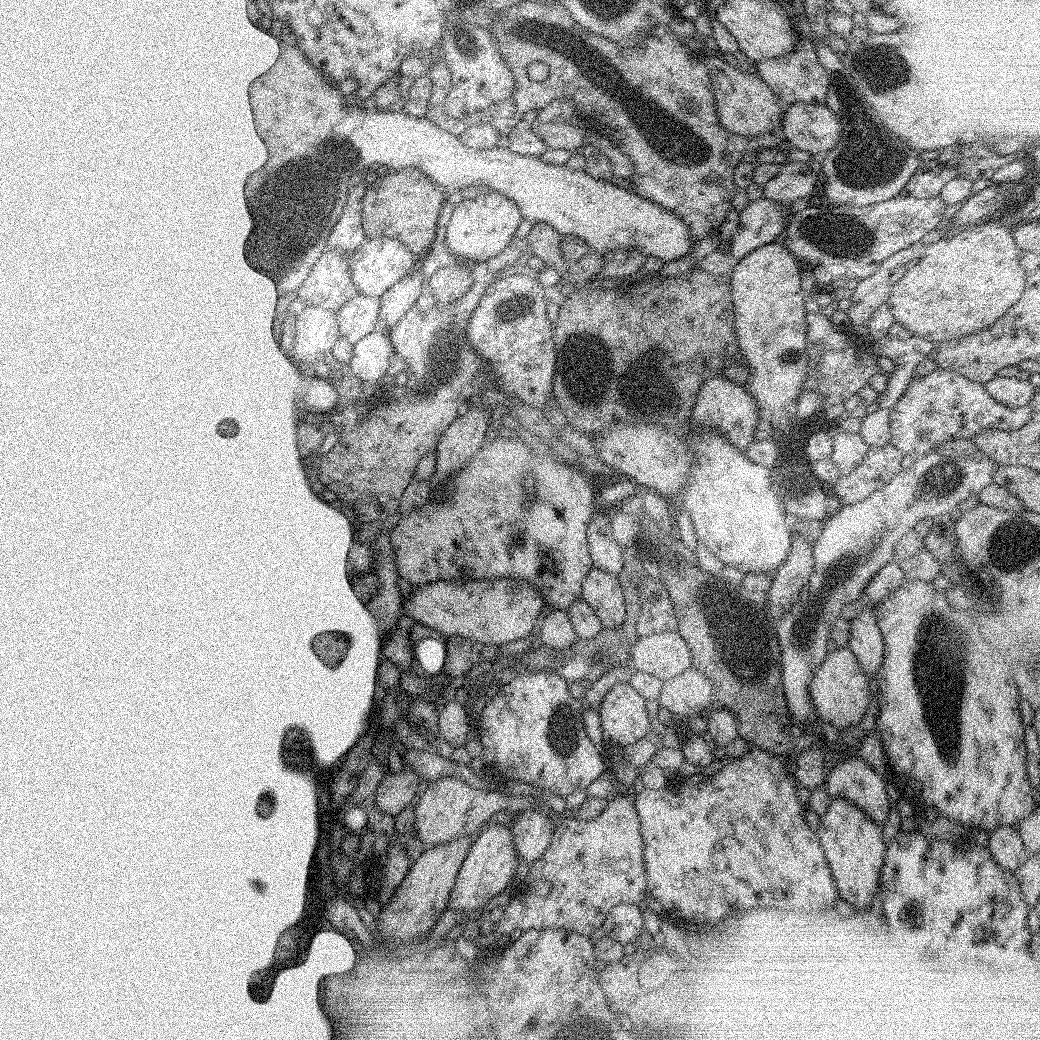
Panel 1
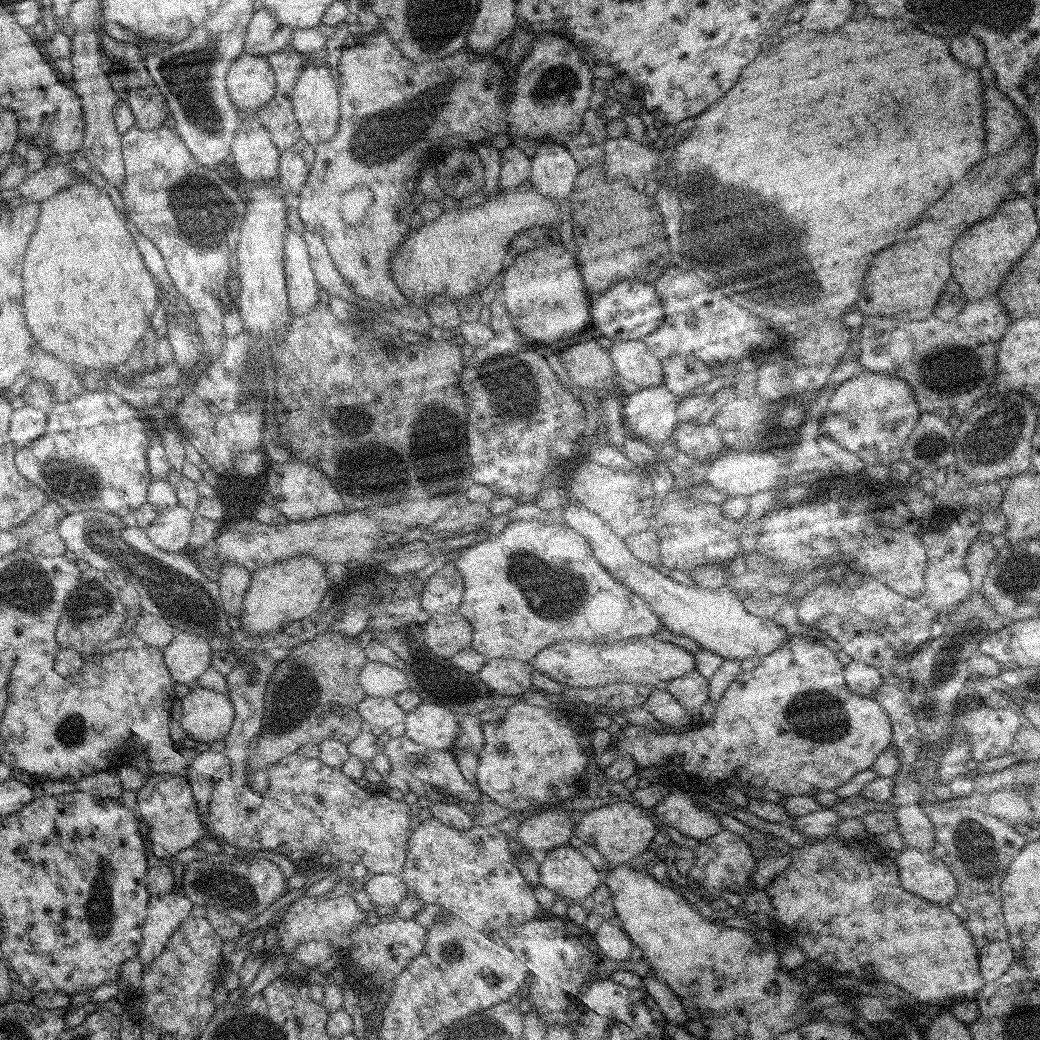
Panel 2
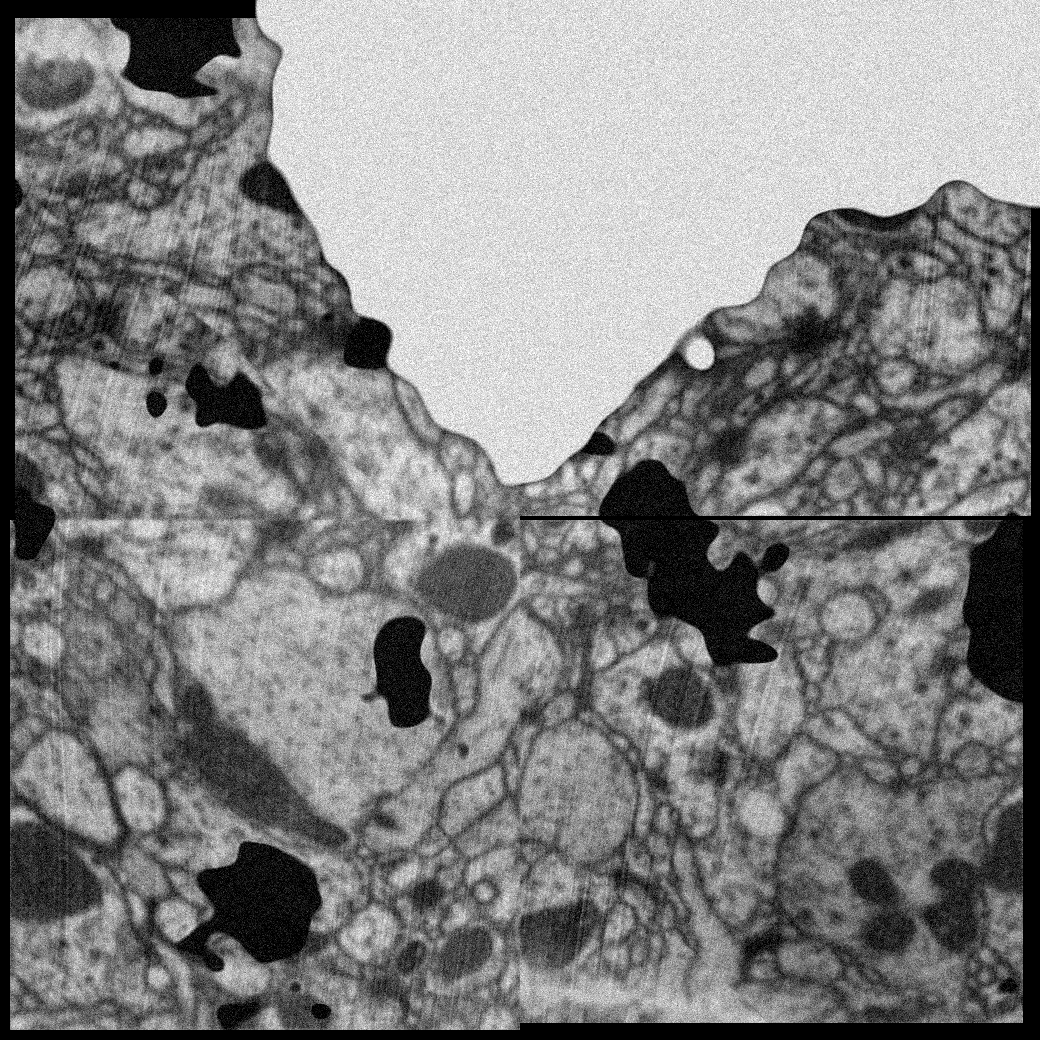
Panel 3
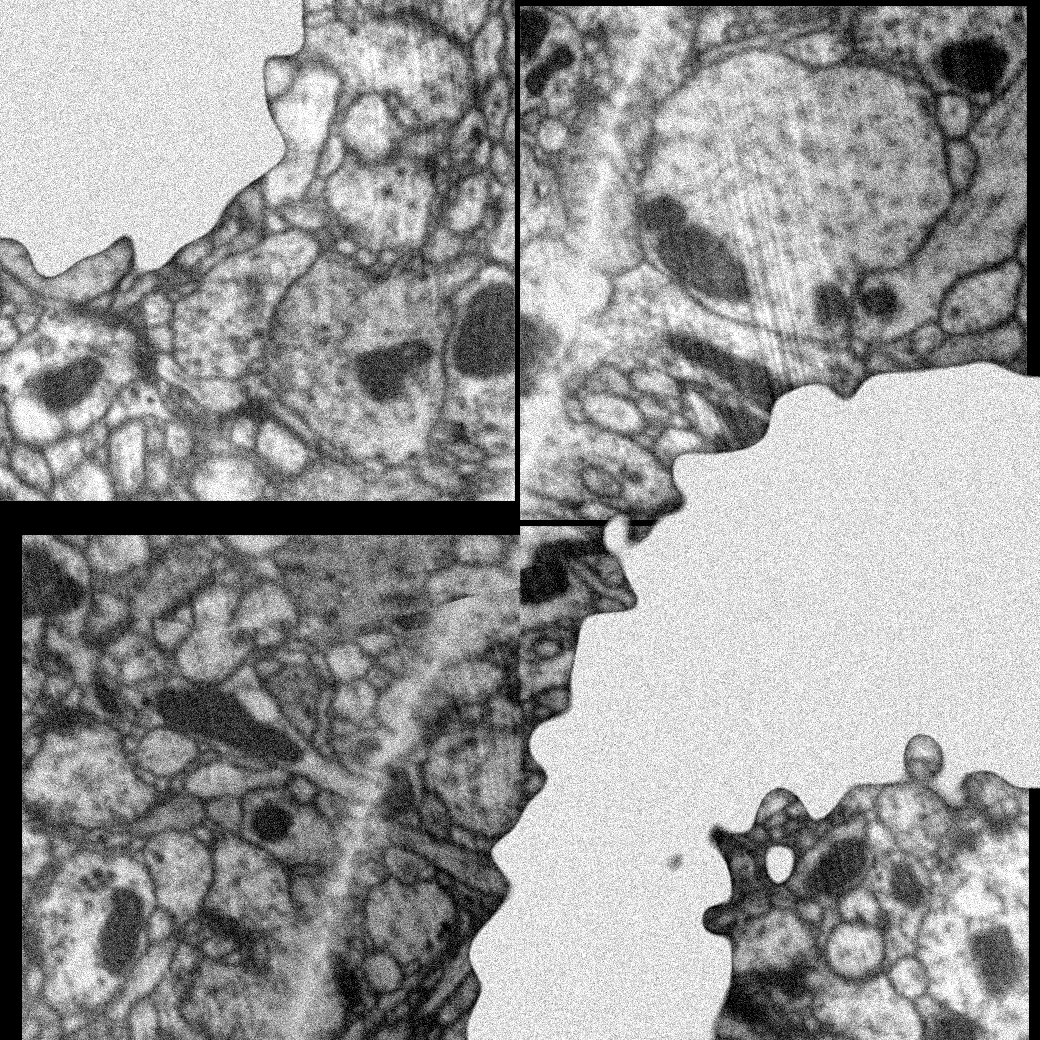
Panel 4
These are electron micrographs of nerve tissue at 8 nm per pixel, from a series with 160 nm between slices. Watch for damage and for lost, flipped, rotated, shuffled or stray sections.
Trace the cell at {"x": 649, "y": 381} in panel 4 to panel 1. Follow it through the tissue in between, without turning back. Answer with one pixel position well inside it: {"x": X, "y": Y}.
{"x": 396, "y": 303}

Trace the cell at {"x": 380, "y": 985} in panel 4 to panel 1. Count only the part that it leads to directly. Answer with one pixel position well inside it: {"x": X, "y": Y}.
{"x": 623, "y": 923}

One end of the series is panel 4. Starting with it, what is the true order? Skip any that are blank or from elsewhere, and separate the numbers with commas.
4, 3, 2, 1

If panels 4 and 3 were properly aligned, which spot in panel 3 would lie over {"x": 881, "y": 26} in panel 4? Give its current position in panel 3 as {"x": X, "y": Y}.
{"x": 400, "y": 552}

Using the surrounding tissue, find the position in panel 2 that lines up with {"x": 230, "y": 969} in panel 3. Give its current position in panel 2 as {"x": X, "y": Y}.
{"x": 692, "y": 466}

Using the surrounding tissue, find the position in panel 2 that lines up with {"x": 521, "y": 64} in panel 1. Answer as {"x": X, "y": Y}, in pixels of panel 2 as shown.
{"x": 519, "y": 91}

